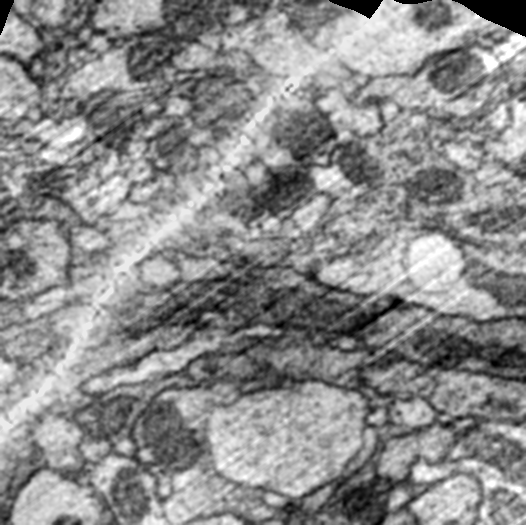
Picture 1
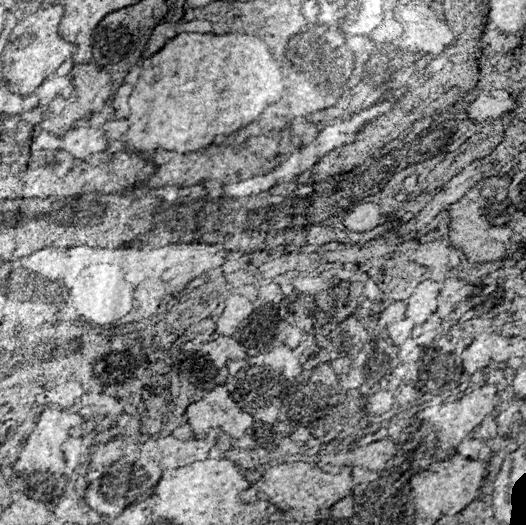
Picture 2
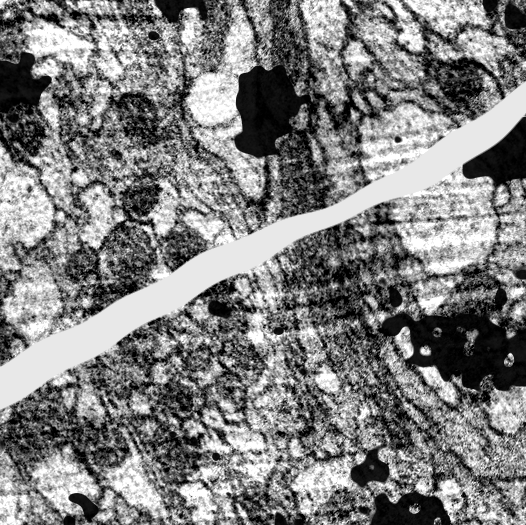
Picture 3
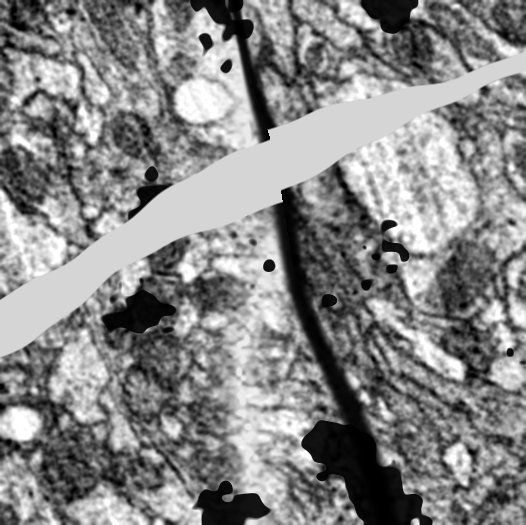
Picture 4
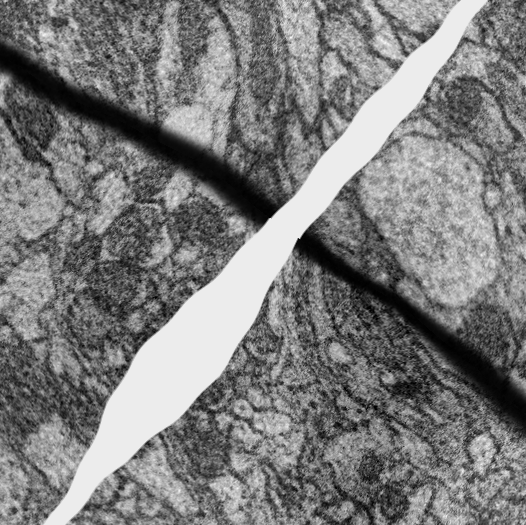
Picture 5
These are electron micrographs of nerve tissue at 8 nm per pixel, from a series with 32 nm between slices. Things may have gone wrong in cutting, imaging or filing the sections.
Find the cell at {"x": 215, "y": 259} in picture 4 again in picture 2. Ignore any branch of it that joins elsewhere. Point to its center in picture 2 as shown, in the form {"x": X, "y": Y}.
{"x": 238, "y": 309}

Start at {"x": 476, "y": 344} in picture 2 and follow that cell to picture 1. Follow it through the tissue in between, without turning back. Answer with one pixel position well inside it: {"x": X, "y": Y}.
{"x": 59, "y": 134}

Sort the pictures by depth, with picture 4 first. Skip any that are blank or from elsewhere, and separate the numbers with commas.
4, 5, 3, 1, 2

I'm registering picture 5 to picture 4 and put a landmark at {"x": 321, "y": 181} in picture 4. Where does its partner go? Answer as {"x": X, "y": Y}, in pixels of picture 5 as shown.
{"x": 340, "y": 201}

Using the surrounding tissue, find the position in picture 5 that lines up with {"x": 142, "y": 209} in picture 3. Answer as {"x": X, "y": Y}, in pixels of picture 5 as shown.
{"x": 156, "y": 187}

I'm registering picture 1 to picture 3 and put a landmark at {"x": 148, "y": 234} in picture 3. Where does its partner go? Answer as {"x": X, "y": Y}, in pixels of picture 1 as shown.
{"x": 317, "y": 157}

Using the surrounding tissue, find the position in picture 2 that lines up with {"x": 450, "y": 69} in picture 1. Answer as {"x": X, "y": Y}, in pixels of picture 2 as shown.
{"x": 131, "y": 485}

